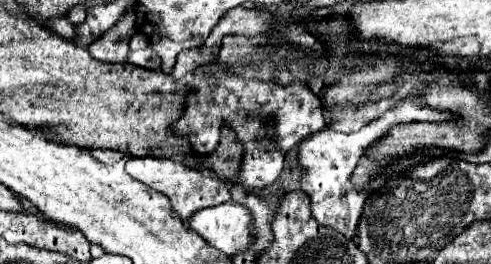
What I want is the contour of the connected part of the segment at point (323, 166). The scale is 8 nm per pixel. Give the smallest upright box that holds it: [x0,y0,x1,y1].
[300,102,456,238]

